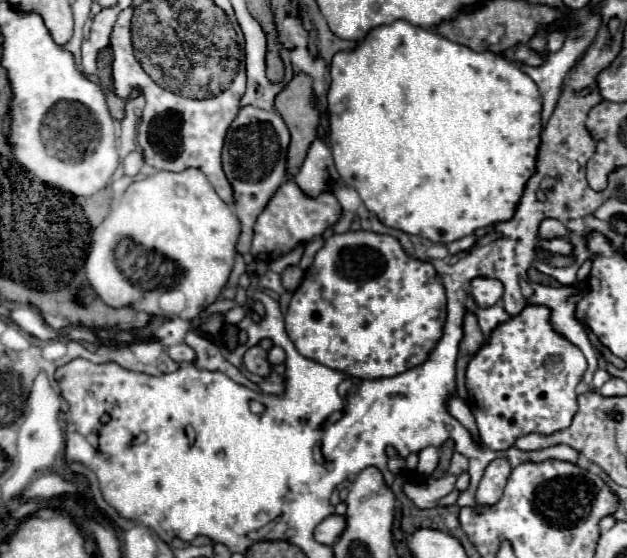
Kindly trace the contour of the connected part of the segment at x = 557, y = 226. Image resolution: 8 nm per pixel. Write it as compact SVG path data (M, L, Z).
M543 220L541 228L539 228L539 236L541 238L555 238L555 236L567 236L569 230L567 226L563 226L557 220Z

